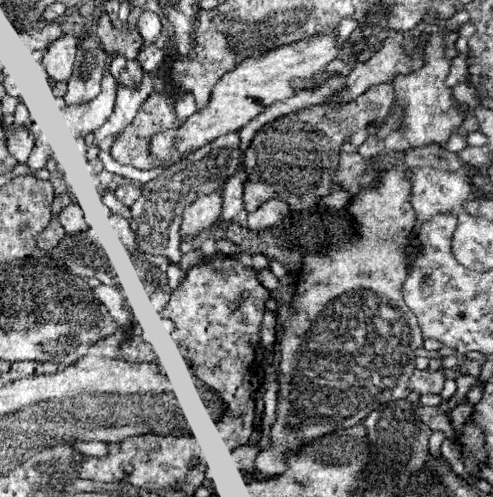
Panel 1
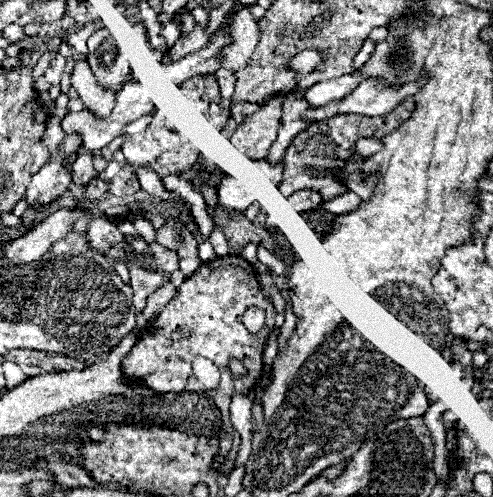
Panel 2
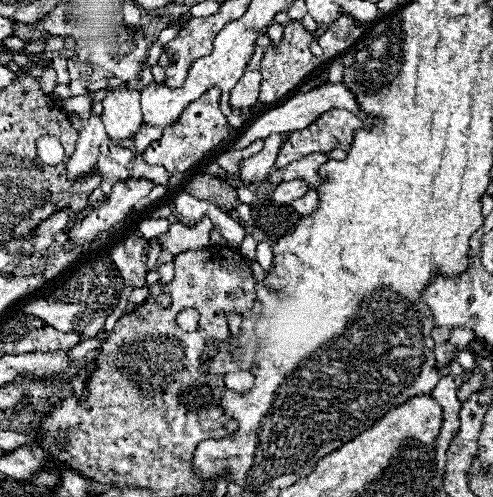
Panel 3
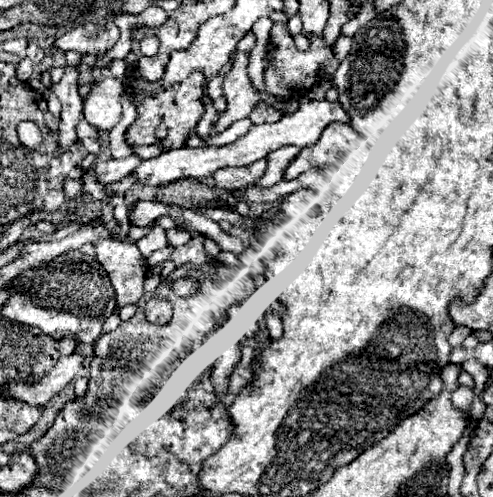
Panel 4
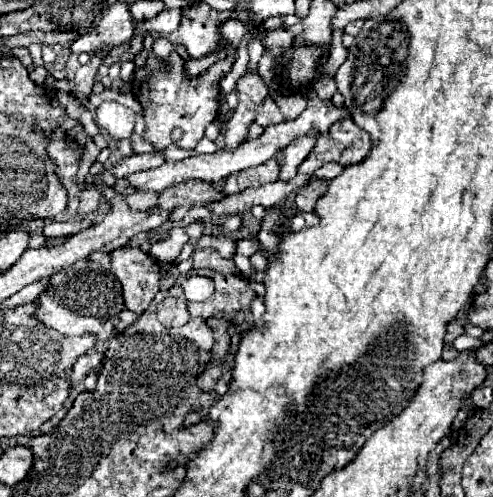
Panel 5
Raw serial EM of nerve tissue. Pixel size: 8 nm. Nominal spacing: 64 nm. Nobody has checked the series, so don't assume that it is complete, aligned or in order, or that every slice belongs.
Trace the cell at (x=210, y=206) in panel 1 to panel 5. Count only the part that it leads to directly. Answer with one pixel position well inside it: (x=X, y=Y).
(x=297, y=152)

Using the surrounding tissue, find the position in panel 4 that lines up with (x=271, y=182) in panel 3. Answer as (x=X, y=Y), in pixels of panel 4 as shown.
(x=271, y=196)

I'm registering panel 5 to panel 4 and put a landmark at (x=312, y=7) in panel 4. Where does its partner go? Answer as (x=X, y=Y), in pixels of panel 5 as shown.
(x=319, y=4)

